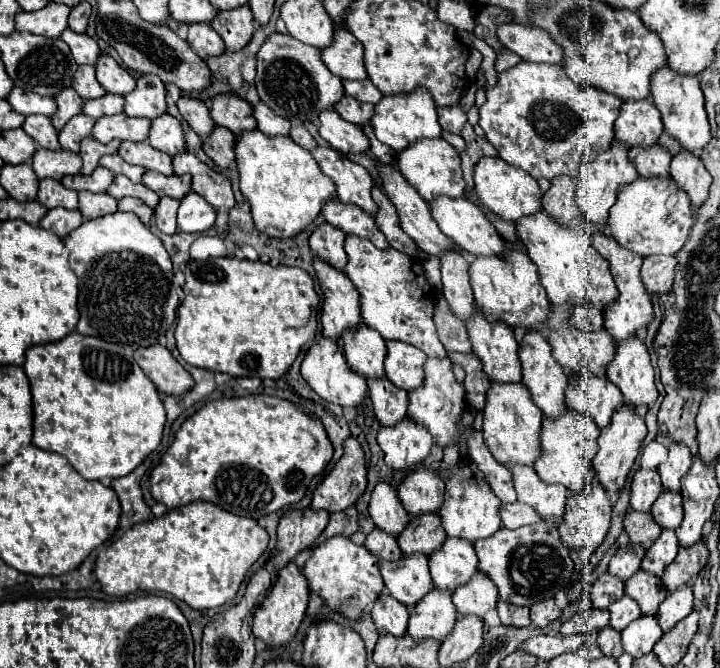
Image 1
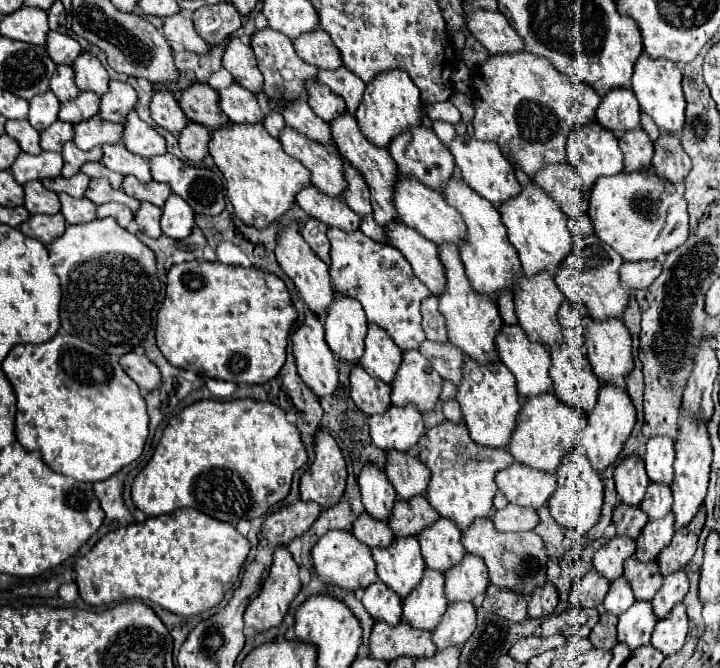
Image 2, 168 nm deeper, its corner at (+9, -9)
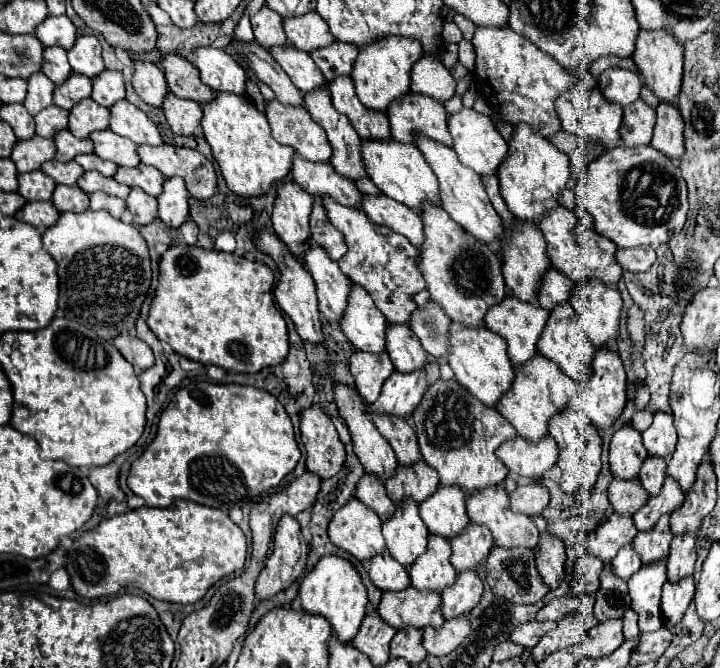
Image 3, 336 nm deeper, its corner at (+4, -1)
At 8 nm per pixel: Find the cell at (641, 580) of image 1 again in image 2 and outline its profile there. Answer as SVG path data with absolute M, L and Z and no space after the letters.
M631 556L625 562L625 574L623 576L631 586L635 600L639 600L639 602L641 600L643 602L653 600L653 596L657 594L657 590L661 588L661 582L663 582L663 576L659 574L657 562L643 564L643 562L637 562L635 556Z

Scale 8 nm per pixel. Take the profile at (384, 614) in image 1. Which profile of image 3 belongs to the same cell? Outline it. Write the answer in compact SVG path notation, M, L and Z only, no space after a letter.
M384 550L384 554L378 554L378 558L370 560L370 578L380 590L404 590L410 584L408 570L390 558L390 552Z

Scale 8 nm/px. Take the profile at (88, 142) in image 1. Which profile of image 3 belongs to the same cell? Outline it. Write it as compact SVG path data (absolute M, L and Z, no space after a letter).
M60 130L54 136L54 144L56 144L56 160L58 162L70 162L74 160L74 156L78 154L92 154L92 144L90 138L80 140L76 136L72 136L68 130Z

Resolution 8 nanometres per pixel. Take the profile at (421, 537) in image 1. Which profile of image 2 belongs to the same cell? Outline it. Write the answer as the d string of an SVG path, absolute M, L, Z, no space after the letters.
M415 496L407 502L397 500L393 506L393 514L389 518L389 528L399 538L419 536L425 528L433 526L441 516L429 506L427 498Z

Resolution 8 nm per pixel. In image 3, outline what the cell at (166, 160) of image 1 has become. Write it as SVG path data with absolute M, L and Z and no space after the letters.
M102 130L90 134L90 140L94 144L94 154L102 160L116 162L118 166L138 166L140 158L136 154L136 144L130 142L124 136L114 134L112 130Z

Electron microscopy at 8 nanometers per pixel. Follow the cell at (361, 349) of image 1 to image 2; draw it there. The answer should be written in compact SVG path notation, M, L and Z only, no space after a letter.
M335 294L335 300L333 300L323 324L325 324L325 340L327 340L329 348L333 350L333 354L337 354L337 358L343 362L361 364L361 354L365 352L365 334L369 330L365 312L361 310L361 304L355 302L353 298Z

